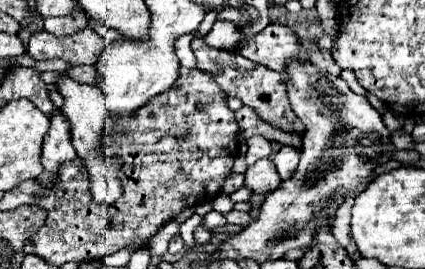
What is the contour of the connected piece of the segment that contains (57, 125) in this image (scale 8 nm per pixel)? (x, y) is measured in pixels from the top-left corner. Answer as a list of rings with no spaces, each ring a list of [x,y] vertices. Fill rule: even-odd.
[[[55,111],[55,117],[51,117],[51,129],[47,131],[45,141],[43,141],[41,163],[43,163],[45,171],[37,179],[43,187],[49,187],[51,183],[55,183],[59,165],[75,159],[75,155],[77,155],[71,145],[71,135],[69,135],[67,125],[69,123],[65,121],[65,117],[59,111]]]

